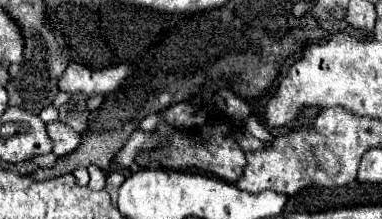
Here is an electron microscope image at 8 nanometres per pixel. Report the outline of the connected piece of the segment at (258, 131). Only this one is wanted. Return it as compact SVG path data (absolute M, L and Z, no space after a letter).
M251 113L251 115L247 117L245 127L247 127L247 131L249 131L251 135L255 135L255 137L261 139L261 141L271 141L271 139L273 139L273 135L259 123L259 117L257 117L255 113Z

